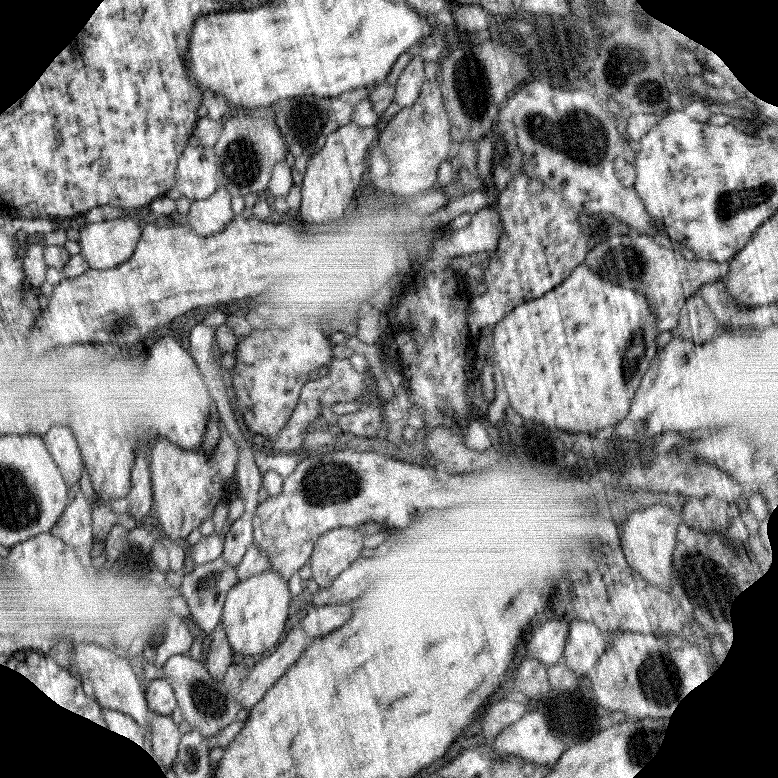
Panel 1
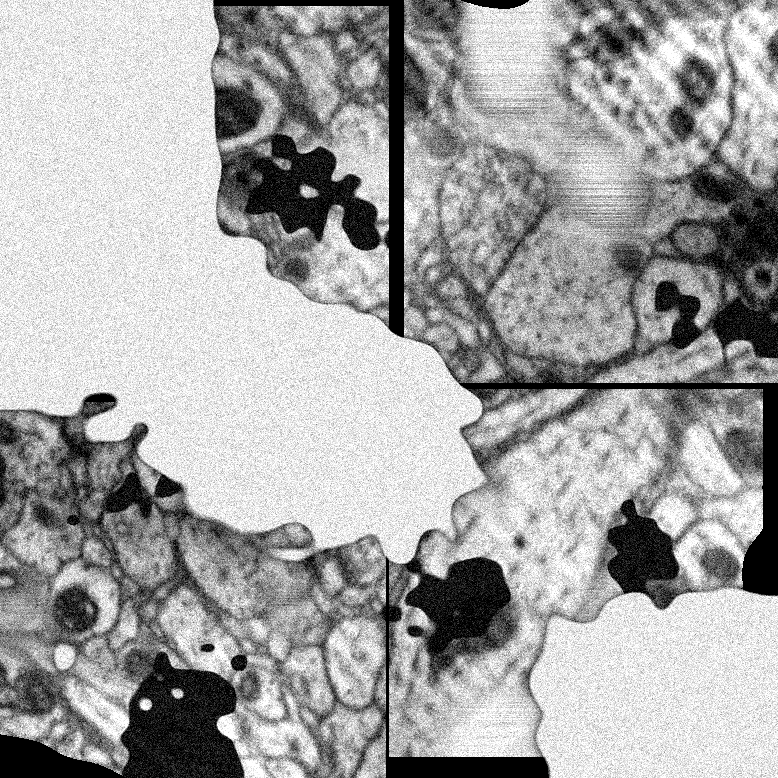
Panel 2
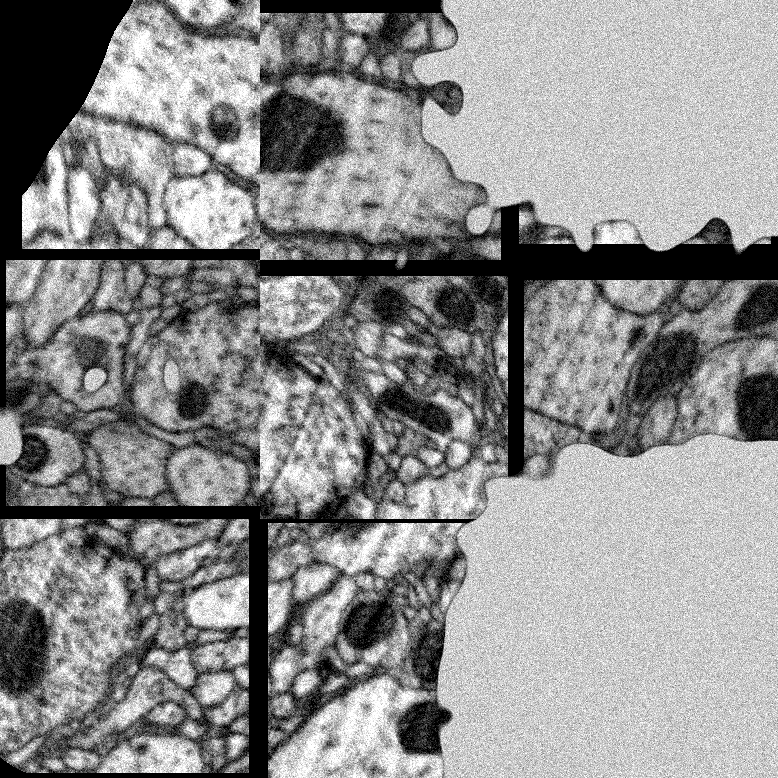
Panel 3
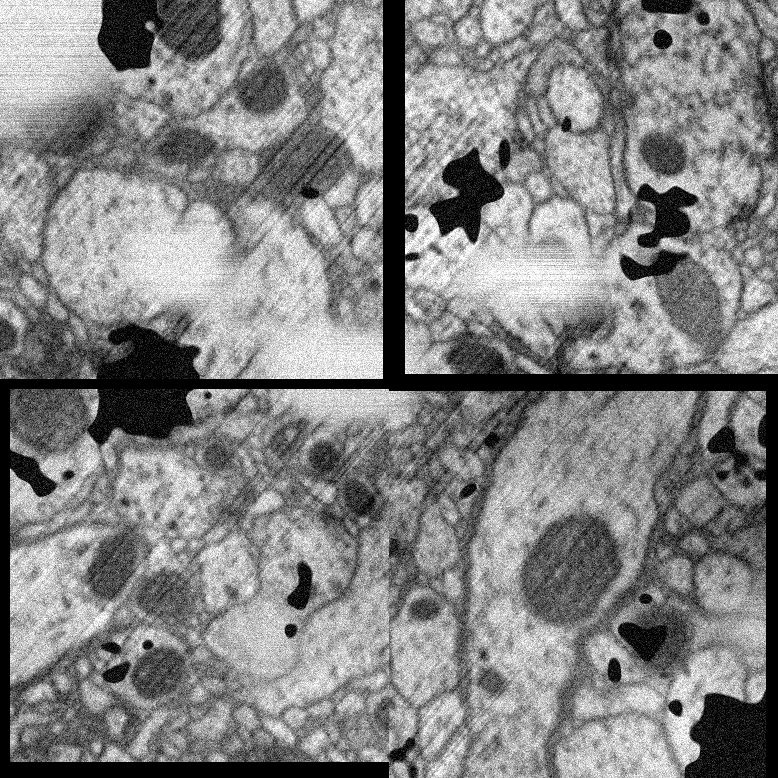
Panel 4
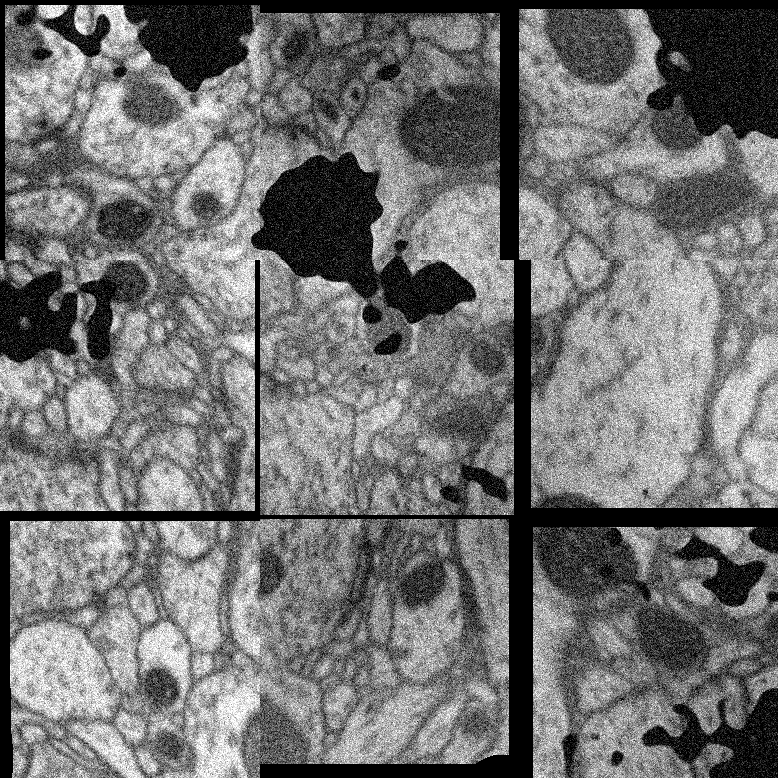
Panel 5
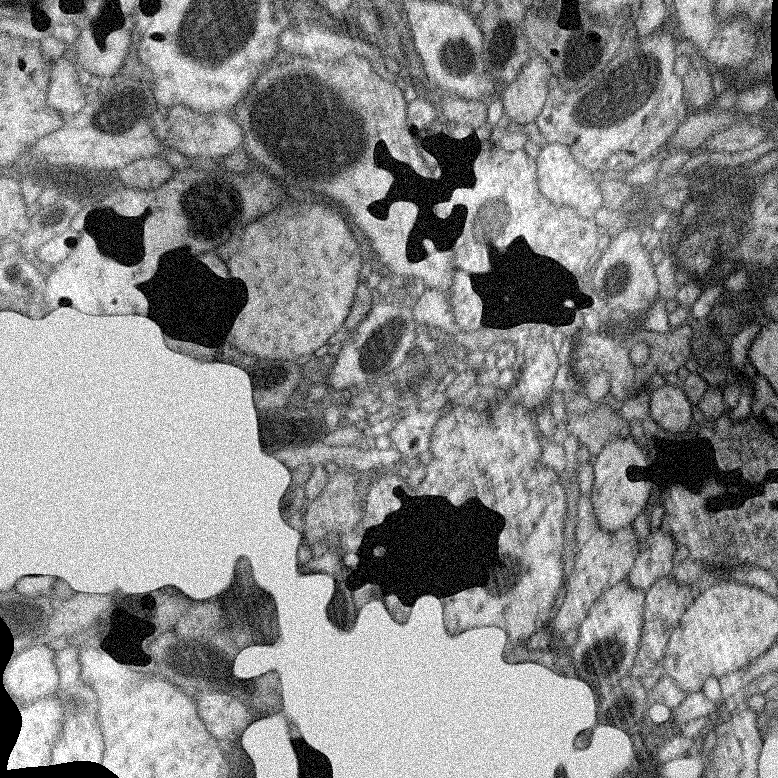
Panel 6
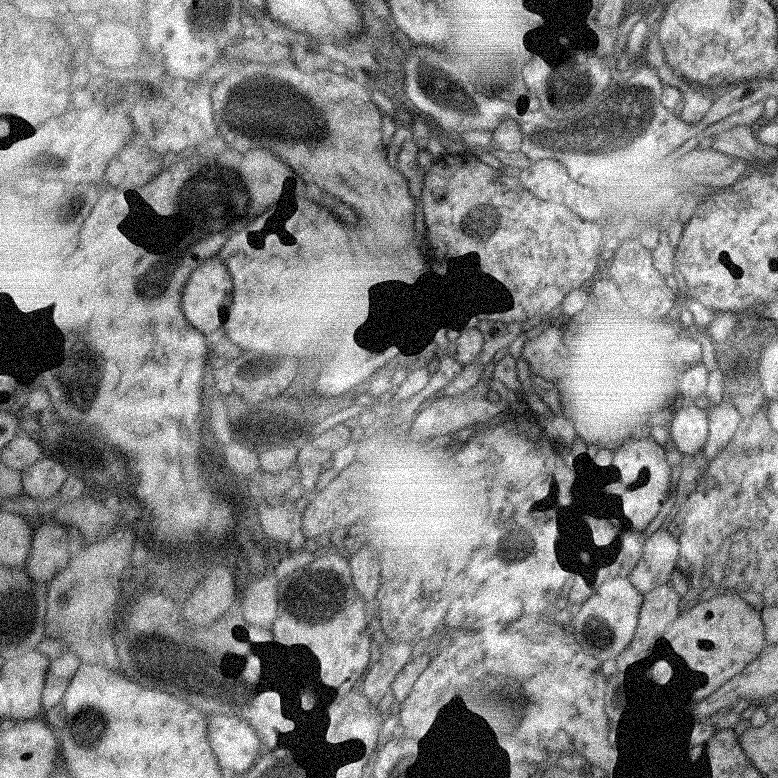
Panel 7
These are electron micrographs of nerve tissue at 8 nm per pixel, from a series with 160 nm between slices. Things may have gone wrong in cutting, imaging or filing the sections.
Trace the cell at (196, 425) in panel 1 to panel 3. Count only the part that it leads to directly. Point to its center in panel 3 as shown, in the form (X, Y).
(210, 481)

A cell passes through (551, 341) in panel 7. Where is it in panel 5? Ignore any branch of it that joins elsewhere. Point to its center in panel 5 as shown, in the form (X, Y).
(294, 562)

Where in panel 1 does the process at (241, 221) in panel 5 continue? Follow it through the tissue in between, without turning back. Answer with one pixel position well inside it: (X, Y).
(407, 157)

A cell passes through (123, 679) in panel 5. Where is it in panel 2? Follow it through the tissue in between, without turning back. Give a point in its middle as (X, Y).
(47, 535)

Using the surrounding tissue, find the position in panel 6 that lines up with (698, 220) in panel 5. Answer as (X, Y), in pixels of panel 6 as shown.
(80, 196)

